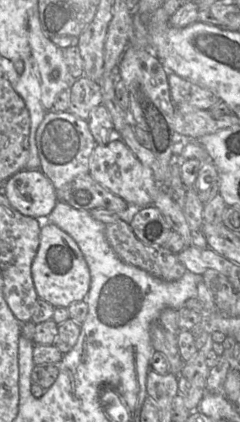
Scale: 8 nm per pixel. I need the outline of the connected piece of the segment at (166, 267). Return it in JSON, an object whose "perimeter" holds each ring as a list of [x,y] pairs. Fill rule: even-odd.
{"perimeter":[[[127,220],[106,224],[105,236],[123,262],[143,269],[154,277],[176,281],[187,271],[177,253],[162,246],[148,246],[141,242]]]}

